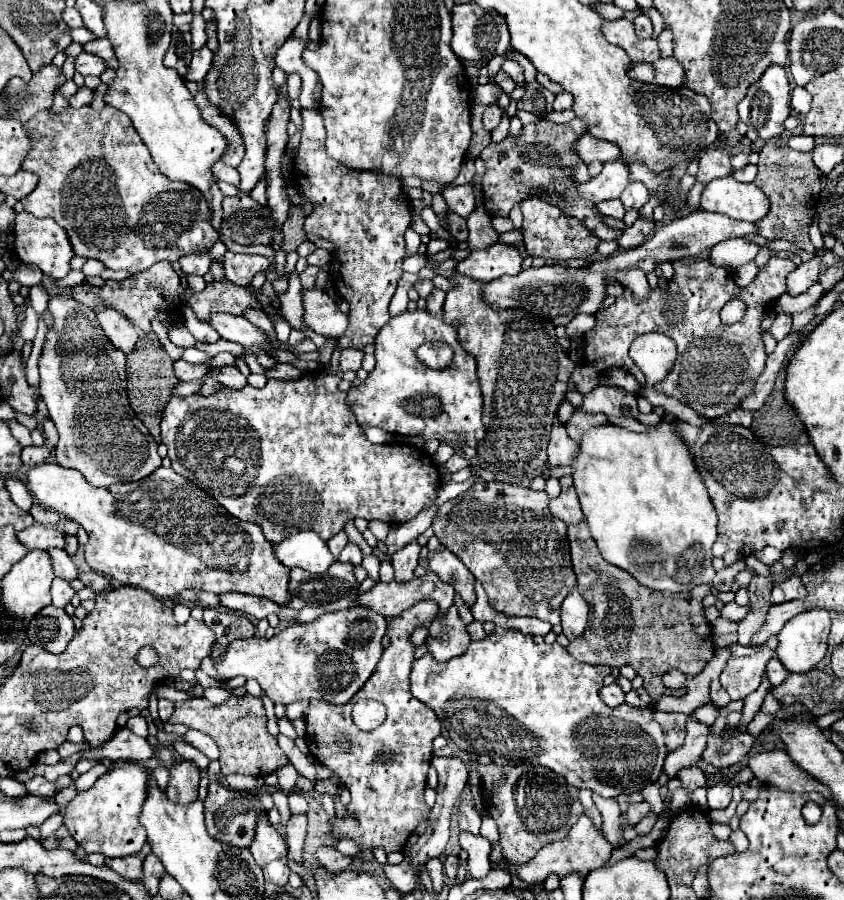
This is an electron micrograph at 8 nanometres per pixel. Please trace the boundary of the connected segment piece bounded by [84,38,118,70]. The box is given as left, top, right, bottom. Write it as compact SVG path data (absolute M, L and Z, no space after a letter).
M108 38L92 40L92 42L88 42L84 48L86 48L86 52L100 56L100 58L106 62L108 68L114 68L114 70L118 68L118 60L116 60L116 56L114 56L114 48L112 48L112 44L110 44Z

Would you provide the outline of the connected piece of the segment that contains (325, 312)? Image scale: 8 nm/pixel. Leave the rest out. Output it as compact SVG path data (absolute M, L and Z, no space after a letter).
M304 290L304 322L314 332L338 340L348 328L348 316L322 290Z

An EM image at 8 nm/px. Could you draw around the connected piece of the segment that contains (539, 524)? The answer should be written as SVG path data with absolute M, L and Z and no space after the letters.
M485 481L448 500L436 514L434 536L476 576L494 610L560 624L560 604L576 584L566 524L548 512L548 494L516 484Z

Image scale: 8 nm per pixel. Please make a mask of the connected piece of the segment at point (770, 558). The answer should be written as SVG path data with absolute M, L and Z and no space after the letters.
M764 548L764 550L756 552L756 558L764 564L772 564L772 562L778 562L782 558L782 552L776 548Z

